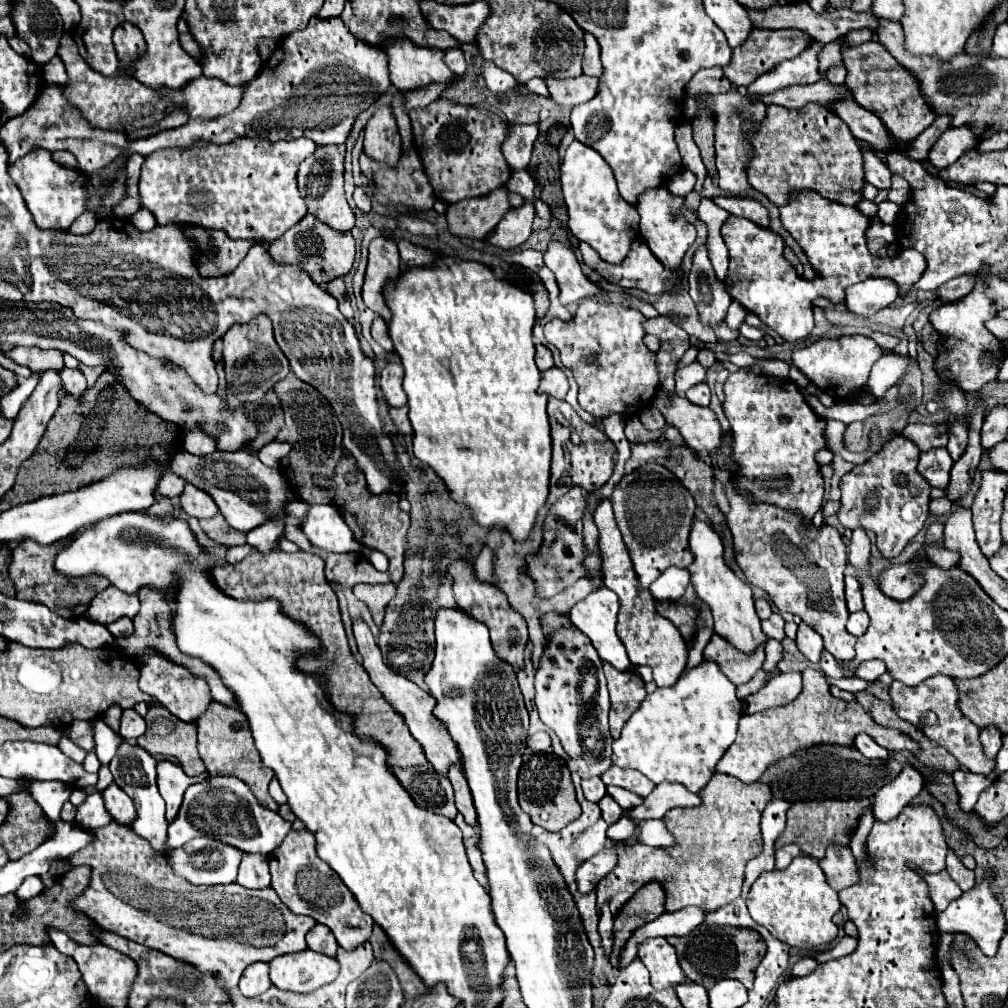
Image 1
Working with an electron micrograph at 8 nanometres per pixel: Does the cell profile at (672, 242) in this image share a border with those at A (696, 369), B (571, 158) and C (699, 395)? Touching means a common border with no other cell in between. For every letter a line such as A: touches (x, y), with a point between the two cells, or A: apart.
A: apart
B: touches (638, 219)
C: apart

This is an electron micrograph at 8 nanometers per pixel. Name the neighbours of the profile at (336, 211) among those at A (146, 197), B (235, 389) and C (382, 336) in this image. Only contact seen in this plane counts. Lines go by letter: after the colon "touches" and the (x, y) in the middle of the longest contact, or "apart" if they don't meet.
A: touches (296, 178)
B: apart
C: apart

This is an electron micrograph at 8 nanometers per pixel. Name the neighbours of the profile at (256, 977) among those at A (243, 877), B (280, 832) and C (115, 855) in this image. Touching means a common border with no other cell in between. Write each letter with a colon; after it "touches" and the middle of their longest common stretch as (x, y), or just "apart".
A: apart
B: apart
C: touches (247, 967)

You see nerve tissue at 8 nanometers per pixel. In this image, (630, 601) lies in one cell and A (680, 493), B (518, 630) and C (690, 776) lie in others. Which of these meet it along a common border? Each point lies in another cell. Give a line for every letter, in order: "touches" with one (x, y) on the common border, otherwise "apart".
A: touches (626, 546)
B: apart
C: touches (672, 684)

